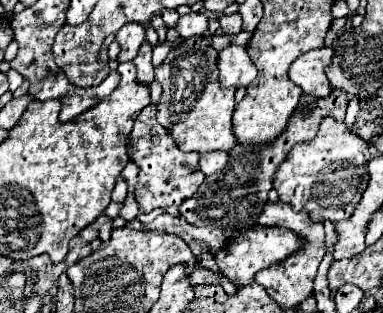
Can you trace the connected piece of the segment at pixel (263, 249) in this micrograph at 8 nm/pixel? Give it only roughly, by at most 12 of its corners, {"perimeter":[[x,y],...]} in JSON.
{"perimeter":[[278,227],[238,233],[216,255],[222,273],[246,287],[256,273],[300,251]]}

